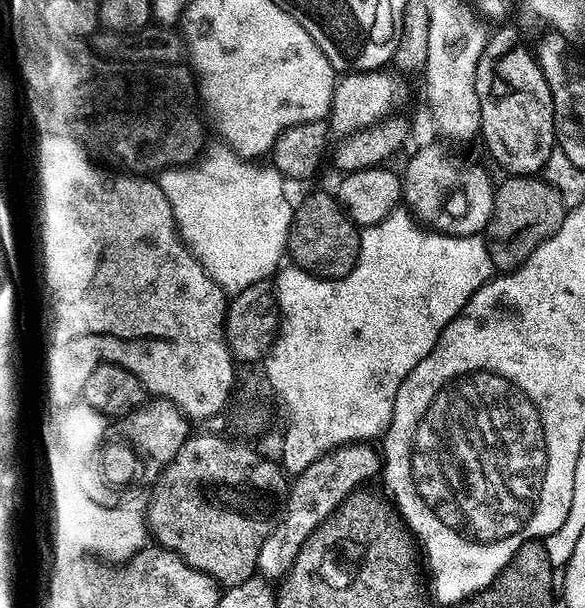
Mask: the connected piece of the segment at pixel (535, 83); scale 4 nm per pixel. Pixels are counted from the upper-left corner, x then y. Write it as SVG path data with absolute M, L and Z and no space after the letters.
M518 46L491 53L483 60L483 91L502 166L512 176L544 174L550 156L560 147L550 82Z

